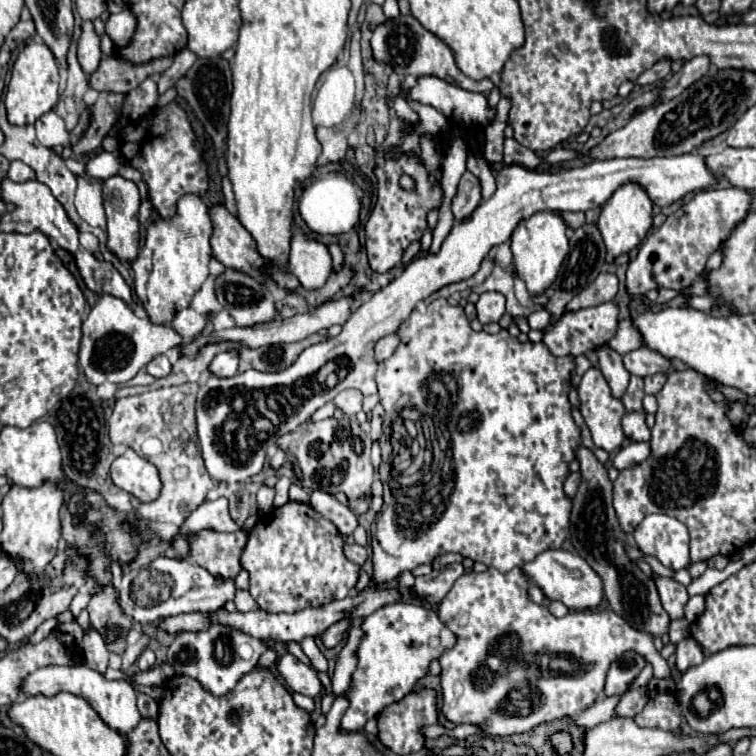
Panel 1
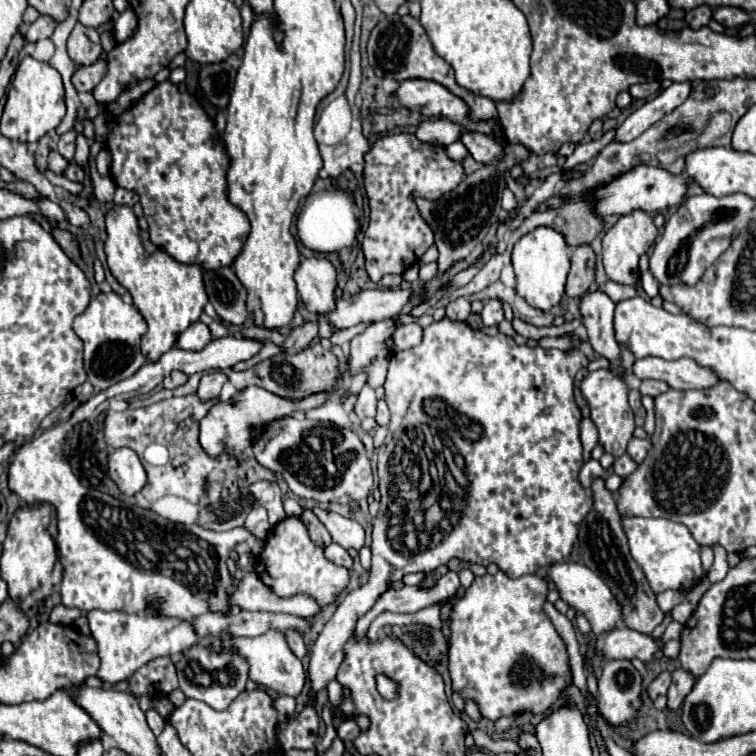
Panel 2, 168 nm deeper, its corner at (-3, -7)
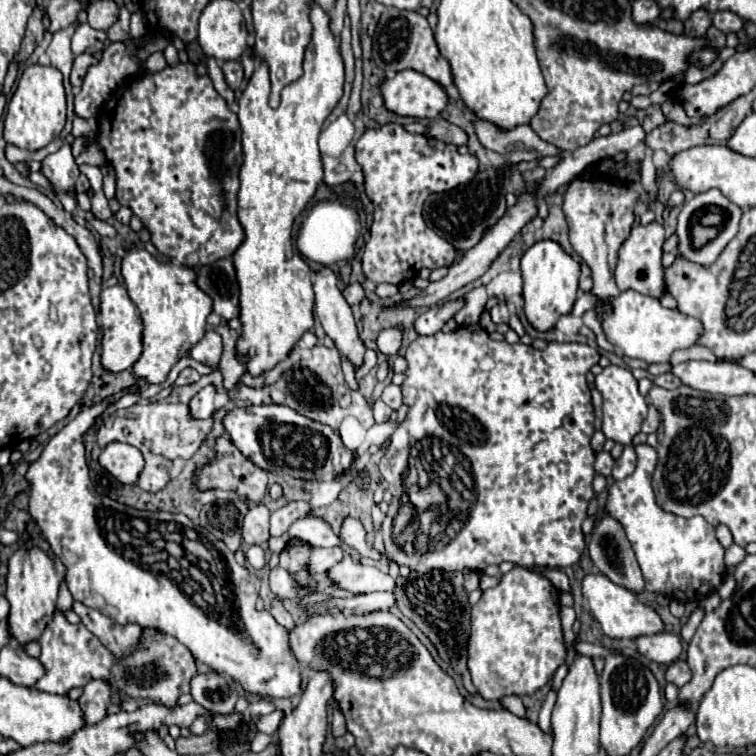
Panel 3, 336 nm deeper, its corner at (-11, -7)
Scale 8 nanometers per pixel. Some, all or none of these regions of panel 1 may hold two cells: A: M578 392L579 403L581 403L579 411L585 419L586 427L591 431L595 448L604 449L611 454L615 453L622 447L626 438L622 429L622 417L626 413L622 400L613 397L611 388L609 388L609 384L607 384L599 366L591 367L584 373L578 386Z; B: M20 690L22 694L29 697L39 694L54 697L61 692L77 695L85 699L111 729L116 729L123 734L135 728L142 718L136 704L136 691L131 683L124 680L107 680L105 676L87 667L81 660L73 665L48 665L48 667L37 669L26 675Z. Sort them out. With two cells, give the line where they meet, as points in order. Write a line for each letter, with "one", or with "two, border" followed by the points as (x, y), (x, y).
A: one
B: one

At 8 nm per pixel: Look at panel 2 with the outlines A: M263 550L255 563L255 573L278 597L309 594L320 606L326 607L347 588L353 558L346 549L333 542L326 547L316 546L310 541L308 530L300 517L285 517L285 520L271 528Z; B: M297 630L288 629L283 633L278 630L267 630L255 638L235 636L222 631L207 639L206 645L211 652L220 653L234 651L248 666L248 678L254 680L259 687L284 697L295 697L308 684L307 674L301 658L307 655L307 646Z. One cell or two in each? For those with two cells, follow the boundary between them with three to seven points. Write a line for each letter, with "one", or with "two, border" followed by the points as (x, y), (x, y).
A: two, border (323, 547), (323, 554), (330, 561), (348, 569)
B: two, border (283, 633), (282, 635), (287, 646), (300, 659)

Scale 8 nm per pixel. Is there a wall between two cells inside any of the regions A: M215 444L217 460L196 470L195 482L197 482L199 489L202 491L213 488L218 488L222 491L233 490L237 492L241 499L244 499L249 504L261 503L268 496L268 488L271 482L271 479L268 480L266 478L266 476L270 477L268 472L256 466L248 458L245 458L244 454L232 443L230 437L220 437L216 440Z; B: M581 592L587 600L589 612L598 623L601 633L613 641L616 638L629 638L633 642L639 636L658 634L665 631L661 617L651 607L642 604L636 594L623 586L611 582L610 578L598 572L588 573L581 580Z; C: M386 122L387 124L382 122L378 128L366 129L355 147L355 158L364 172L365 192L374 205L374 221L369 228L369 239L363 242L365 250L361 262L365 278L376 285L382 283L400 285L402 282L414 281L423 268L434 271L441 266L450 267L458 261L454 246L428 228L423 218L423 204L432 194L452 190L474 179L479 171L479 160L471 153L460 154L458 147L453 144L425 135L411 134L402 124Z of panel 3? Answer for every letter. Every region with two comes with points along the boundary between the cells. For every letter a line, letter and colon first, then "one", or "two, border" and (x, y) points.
A: one
B: one
C: one

